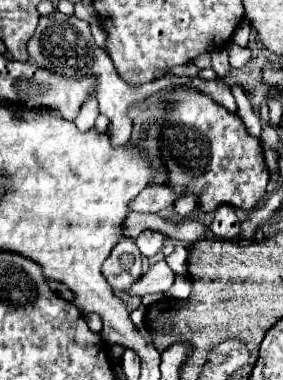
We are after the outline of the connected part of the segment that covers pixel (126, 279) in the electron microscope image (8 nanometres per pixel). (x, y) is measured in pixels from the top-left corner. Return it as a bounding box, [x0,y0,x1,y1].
[104,239,142,293]

